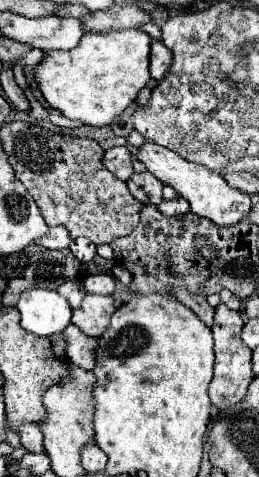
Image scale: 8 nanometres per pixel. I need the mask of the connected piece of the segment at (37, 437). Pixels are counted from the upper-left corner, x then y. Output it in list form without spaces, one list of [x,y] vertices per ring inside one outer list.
[[[33,422],[23,424],[23,426],[19,426],[17,434],[19,434],[21,444],[27,452],[31,452],[31,454],[33,452],[43,452],[43,434],[41,434],[37,424],[33,424]]]

